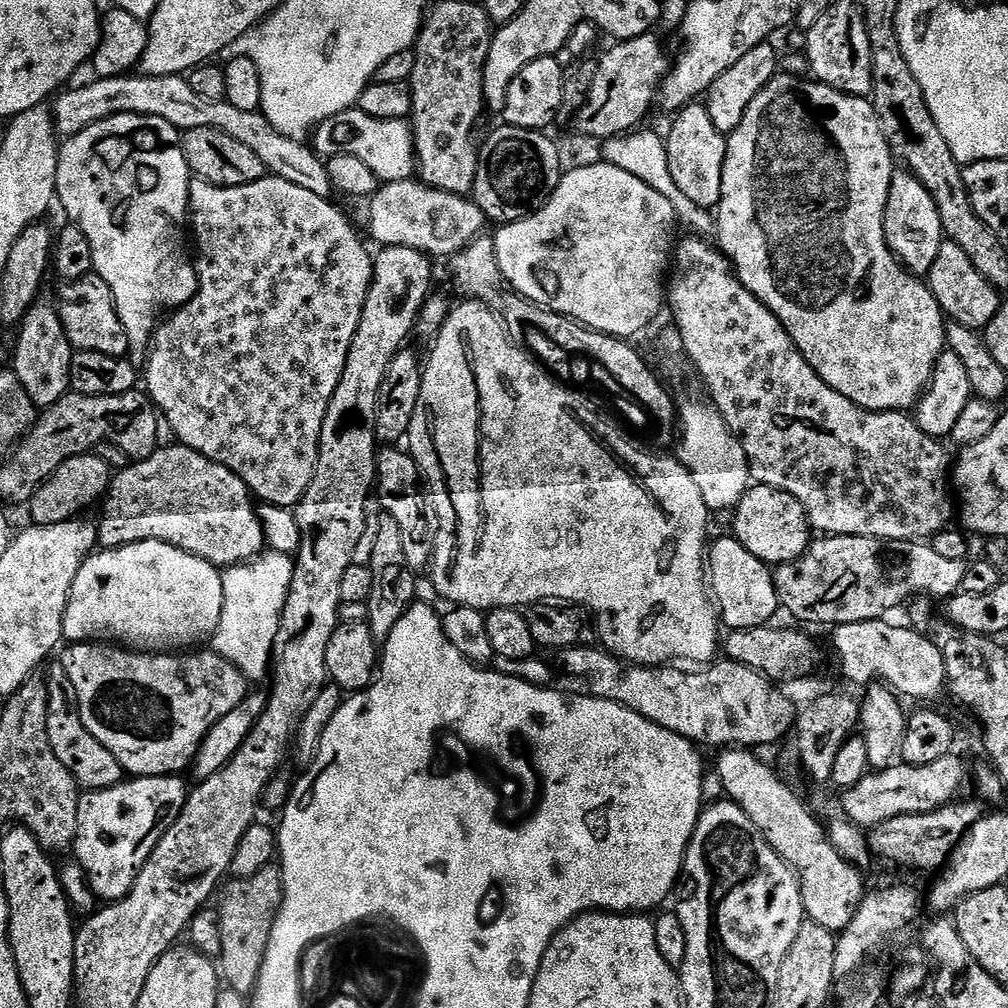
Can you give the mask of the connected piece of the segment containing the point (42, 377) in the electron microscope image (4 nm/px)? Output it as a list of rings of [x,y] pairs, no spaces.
[[[46,296],[39,297],[24,315],[18,332],[20,334],[16,350],[14,348],[12,352],[12,370],[22,382],[22,386],[26,387],[27,394],[36,406],[46,409],[56,404],[71,389],[69,374],[74,349],[65,334],[65,326],[61,322],[57,305],[46,299]]]

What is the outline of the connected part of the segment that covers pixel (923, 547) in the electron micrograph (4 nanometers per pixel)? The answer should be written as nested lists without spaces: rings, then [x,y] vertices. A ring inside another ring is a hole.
[[[824,536],[823,538],[813,539],[800,559],[792,560],[788,564],[779,565],[775,569],[774,575],[776,577],[776,589],[778,590],[781,609],[785,613],[788,611],[794,619],[801,620],[801,622],[796,622],[804,626],[812,626],[808,624],[832,624],[831,626],[839,626],[841,624],[857,624],[858,622],[866,622],[867,620],[885,619],[889,615],[887,612],[892,612],[895,608],[902,607],[904,603],[907,605],[917,598],[935,598],[937,601],[940,599],[940,602],[947,601],[949,596],[954,596],[963,589],[964,575],[967,569],[968,564],[965,561],[959,560],[958,562],[953,562],[947,560],[945,556],[936,553],[931,543],[928,542],[921,542],[919,540],[879,540],[878,538],[862,538],[861,536]]]

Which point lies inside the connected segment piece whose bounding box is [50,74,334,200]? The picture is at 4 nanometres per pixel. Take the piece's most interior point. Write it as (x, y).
(168, 97)

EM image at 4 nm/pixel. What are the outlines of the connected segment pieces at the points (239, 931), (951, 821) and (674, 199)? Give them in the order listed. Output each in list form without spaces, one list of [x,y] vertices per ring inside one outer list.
[[[269,866],[245,880],[229,879],[223,885],[219,900],[222,954],[218,958],[218,971],[233,993],[251,994],[256,991],[272,927],[280,913],[280,903],[284,901],[284,877],[279,867]]]
[[[956,802],[947,808],[939,808],[936,812],[902,814],[898,818],[890,818],[882,822],[867,833],[869,853],[875,859],[877,856],[878,859],[889,860],[892,864],[905,864],[908,868],[943,869],[948,863],[949,856],[959,846],[960,840],[986,812],[983,803],[960,803]]]
[[[636,130],[631,134],[603,141],[603,159],[609,164],[618,166],[618,170],[626,170],[626,174],[634,174],[634,178],[642,178],[642,182],[646,182],[646,186],[658,190],[658,194],[665,196],[669,200],[670,206],[674,206],[676,219],[683,227],[685,224],[686,227],[693,228],[696,231],[693,233],[696,234],[711,233],[714,228],[713,213],[707,208],[694,206],[694,202],[690,202],[690,198],[686,198],[686,194],[682,194],[682,190],[678,190],[678,185],[670,178],[670,162],[666,158],[665,137],[661,133],[659,136],[656,132],[644,131]]]

